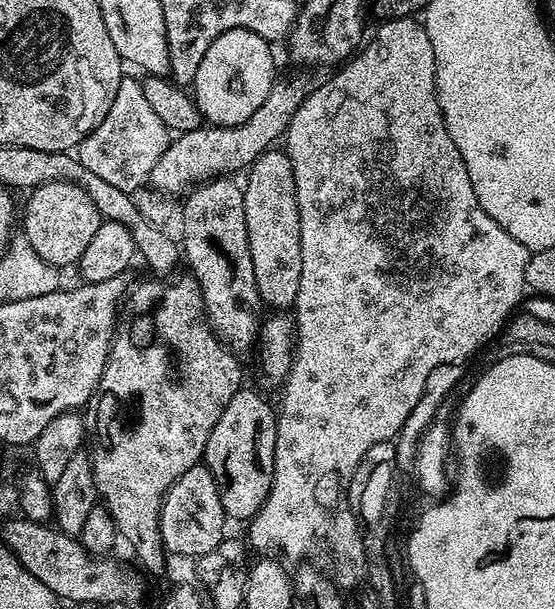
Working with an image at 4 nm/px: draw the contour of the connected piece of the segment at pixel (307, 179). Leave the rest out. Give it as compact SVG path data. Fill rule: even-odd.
M414 16L410 17L393 17L382 22L383 26L376 31L375 34L370 37L369 40L340 68L338 71L340 73L335 73L326 78L323 85L317 87L308 97L304 99L299 107L297 107L296 114L293 115L292 121L287 127L287 132L285 134L285 142L287 141L287 146L285 146L285 152L287 158L291 160L291 166L293 167L293 179L295 180L295 186L297 187L297 207L299 208L299 222L301 223L301 287L297 291L297 299L293 306L293 320L295 323L295 332L297 334L295 339L295 347L293 350L293 360L291 363L291 369L288 371L285 380L282 382L281 388L283 388L283 406L278 406L277 409L277 420L275 423L275 458L273 459L273 483L271 484L271 490L269 495L265 499L265 503L259 508L258 513L251 518L249 522L249 528L251 528L251 541L249 540L249 545L256 554L265 555L265 547L273 547L273 545L291 545L291 535L295 533L293 527L297 527L297 517L299 523L305 523L307 527L311 527L309 531L309 537L301 535L301 533L295 533L299 535L299 549L301 547L307 547L311 549L309 551L309 559L314 559L320 566L329 565L329 570L333 567L333 575L331 580L335 582L336 586L343 591L351 591L356 588L366 578L366 553L365 547L363 546L363 536L361 532L361 521L359 523L356 510L352 509L351 505L347 501L347 488L349 483L353 479L353 471L357 469L361 463L361 459L365 459L365 451L369 451L369 447L373 447L373 443L381 443L382 441L390 441L395 439L402 429L402 425L405 423L406 419L409 417L410 412L413 411L413 407L417 406L418 400L421 399L422 392L425 391L425 383L429 376L429 373L433 371L435 367L441 364L453 364L455 362L466 362L466 357L471 357L503 324L508 321L509 318L516 312L515 308L520 308L521 302L525 297L525 290L527 289L527 264L531 258L532 250L526 249L521 243L517 243L517 239L513 239L513 235L509 235L509 231L505 231L501 226L495 222L495 220L488 215L487 212L481 207L481 203L477 203L477 195L473 191L473 183L469 179L469 171L465 167L465 159L461 159L461 151L457 151L457 147L453 143L453 139L449 135L449 131L445 127L445 119L443 118L443 112L439 106L439 96L437 95L437 87L435 86L435 56L433 55L433 43L429 43L429 35L426 29L423 28L422 20L416 19ZM321 505L325 505L325 511L327 515L331 515L329 519L321 519L319 525L315 525L313 521L313 515L317 513L317 509L321 509ZM341 575L345 575L349 581L343 581Z

